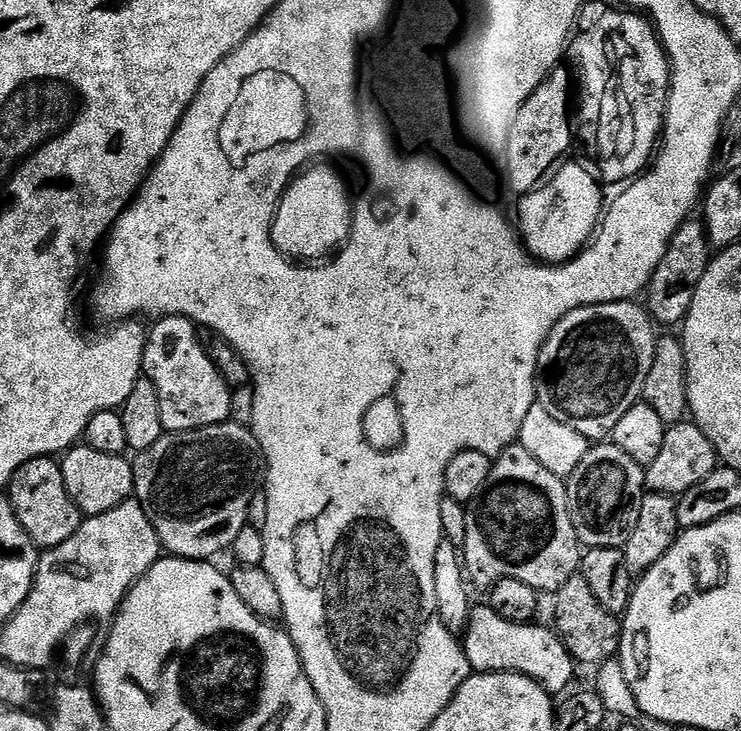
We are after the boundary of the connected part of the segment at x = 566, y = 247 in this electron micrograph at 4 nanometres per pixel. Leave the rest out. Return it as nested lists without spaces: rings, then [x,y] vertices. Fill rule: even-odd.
[[[592,180],[558,182],[558,186],[551,187],[546,194],[521,200],[518,218],[524,224],[532,250],[546,262],[555,264],[557,260],[576,254],[583,240],[593,232],[592,224],[595,224],[598,214],[598,190]]]

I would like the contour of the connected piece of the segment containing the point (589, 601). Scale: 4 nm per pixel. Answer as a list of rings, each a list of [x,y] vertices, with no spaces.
[[[582,574],[574,575],[566,586],[555,593],[556,624],[554,628],[562,637],[566,650],[572,655],[577,665],[593,664],[599,666],[608,660],[615,660],[620,654],[620,634],[622,631],[621,617],[610,614],[602,602],[594,596],[590,582]]]

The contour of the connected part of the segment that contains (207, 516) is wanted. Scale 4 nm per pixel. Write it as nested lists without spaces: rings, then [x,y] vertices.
[[[229,422],[227,424],[203,428],[202,430],[194,430],[193,432],[174,432],[164,435],[149,452],[143,453],[143,455],[135,461],[134,471],[136,474],[135,499],[139,500],[140,505],[146,510],[146,514],[158,534],[163,551],[165,553],[173,552],[173,554],[176,555],[173,557],[179,558],[184,562],[191,562],[193,560],[208,562],[216,558],[212,556],[218,555],[219,552],[227,553],[232,547],[234,538],[238,538],[238,534],[242,534],[242,530],[249,527],[248,515],[250,514],[250,502],[254,498],[256,491],[261,487],[262,477],[266,472],[266,465],[264,463],[264,452],[260,448],[258,438],[253,434],[251,427]]]

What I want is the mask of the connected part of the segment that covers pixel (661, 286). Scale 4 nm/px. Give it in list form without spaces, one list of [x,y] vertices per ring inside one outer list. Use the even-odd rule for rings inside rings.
[[[703,219],[685,220],[684,225],[668,243],[666,254],[658,266],[656,276],[650,285],[650,291],[647,293],[649,296],[646,308],[657,325],[683,325],[685,318],[690,314],[690,306],[694,306],[694,290],[698,282],[702,282],[702,274],[706,274],[708,261],[713,255],[714,245],[708,239],[708,229],[704,227]]]

